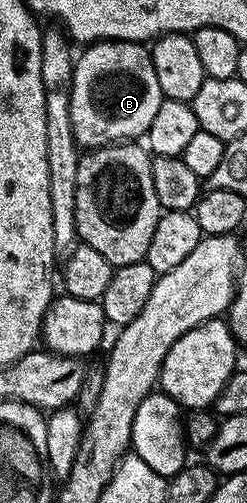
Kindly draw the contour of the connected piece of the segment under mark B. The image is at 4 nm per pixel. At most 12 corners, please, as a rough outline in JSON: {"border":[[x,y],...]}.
{"border":[[100,40],[69,100],[84,151],[142,139],[164,99],[150,49]]}

